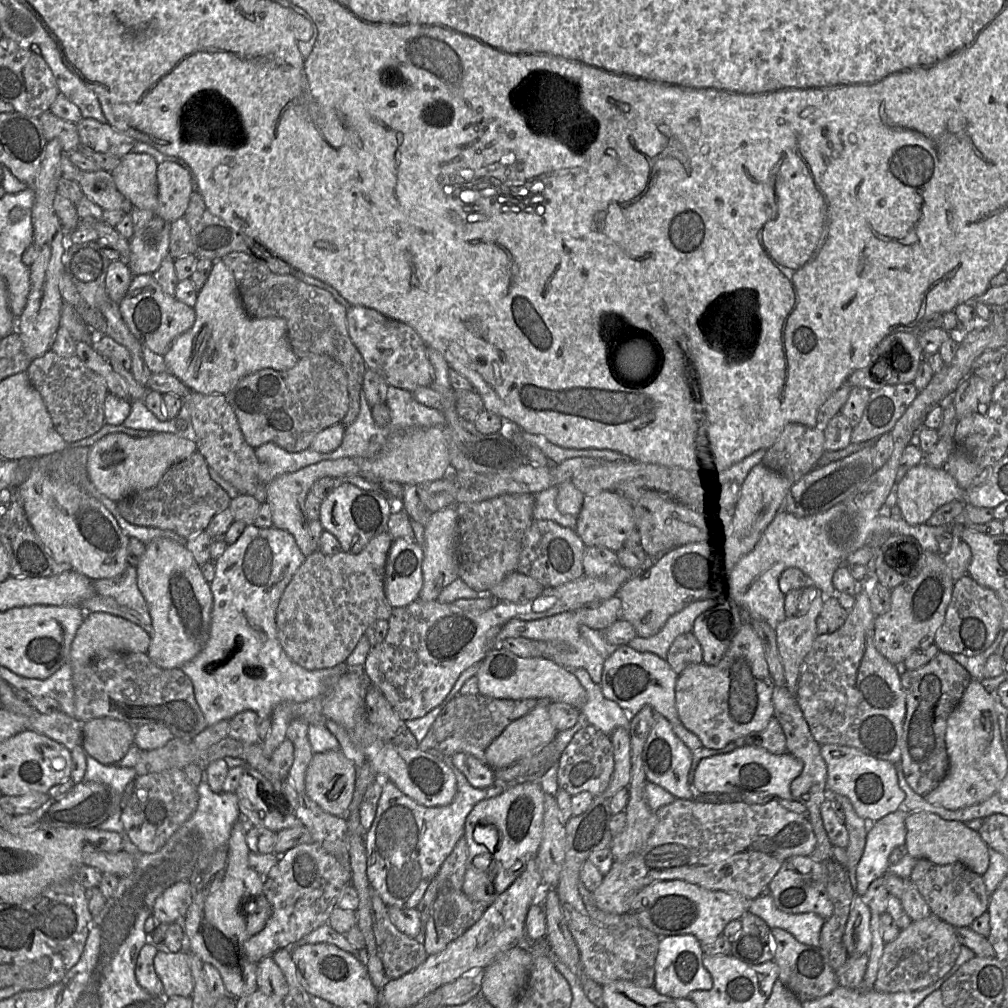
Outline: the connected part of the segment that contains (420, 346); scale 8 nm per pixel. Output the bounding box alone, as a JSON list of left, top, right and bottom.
[347,306,433,392]

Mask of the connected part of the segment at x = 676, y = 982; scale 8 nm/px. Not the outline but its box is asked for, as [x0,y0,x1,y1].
[653,934,713,998]

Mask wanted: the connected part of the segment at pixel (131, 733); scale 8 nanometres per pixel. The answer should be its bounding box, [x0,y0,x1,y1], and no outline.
[83,718,135,765]

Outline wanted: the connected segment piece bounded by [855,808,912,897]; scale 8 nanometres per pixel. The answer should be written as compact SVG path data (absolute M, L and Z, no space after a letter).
M899 808L868 824L864 850L856 866L855 895L863 897L869 885L888 872L892 850L905 843L905 818L909 812Z

